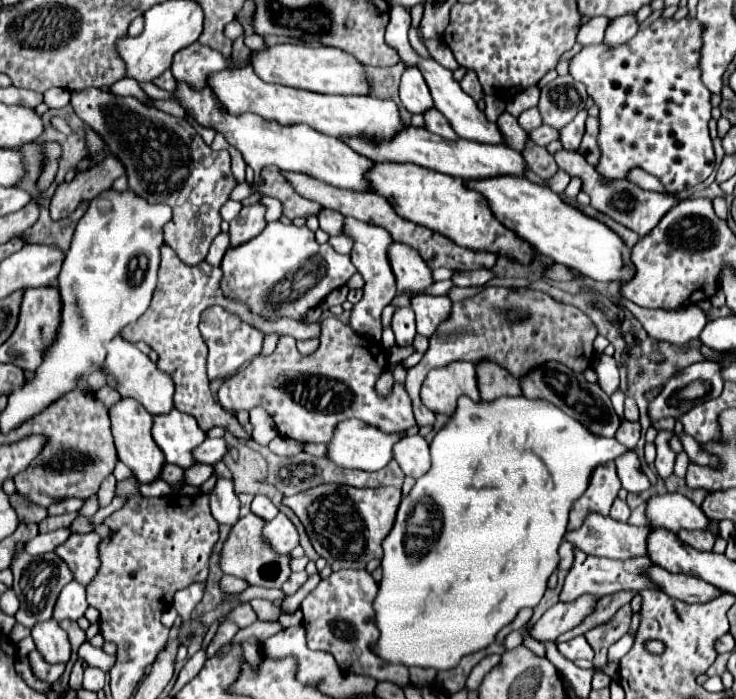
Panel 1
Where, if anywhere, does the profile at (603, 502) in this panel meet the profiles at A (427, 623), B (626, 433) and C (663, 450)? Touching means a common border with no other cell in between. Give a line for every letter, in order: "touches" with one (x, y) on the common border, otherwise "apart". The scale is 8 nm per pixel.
A: touches (585, 489)
B: apart
C: apart

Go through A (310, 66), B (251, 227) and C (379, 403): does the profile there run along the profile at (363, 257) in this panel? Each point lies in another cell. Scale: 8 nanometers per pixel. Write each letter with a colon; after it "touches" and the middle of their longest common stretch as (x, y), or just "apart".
A: apart
B: apart
C: touches (363, 335)

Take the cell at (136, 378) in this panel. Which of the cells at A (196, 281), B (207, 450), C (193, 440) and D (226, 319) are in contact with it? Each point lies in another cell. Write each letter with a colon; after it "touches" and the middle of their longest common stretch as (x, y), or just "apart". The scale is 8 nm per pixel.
A: touches (173, 382)
B: apart
C: touches (165, 413)
D: apart

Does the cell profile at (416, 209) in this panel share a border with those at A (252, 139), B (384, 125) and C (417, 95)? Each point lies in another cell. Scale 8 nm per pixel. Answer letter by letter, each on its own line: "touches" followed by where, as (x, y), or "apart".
A: touches (367, 179)
B: apart
C: apart

